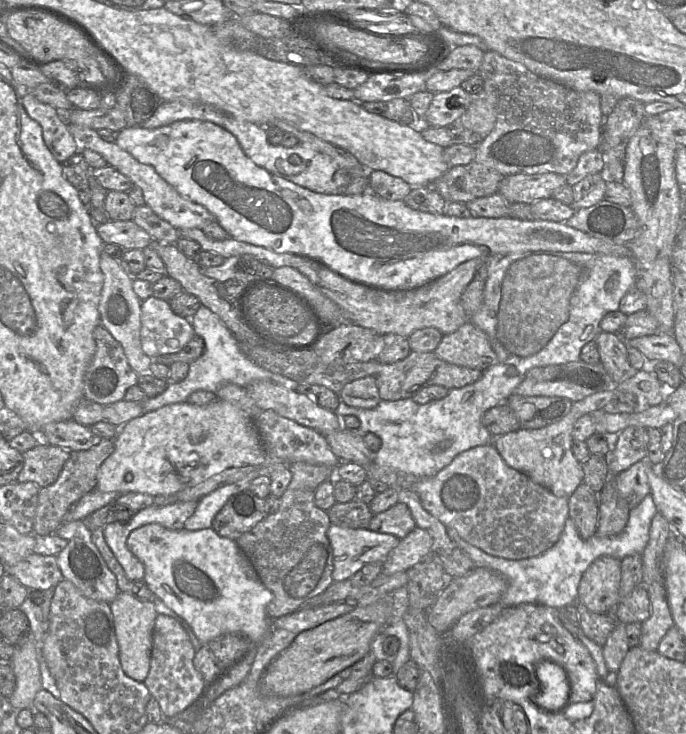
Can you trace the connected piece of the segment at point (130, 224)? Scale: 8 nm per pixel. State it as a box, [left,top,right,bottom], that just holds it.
[96,220,153,250]

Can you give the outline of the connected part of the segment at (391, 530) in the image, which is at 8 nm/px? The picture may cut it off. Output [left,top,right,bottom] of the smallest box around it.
[367,502,417,539]

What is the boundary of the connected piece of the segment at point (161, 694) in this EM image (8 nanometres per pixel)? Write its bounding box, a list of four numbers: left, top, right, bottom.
[143,614,206,718]

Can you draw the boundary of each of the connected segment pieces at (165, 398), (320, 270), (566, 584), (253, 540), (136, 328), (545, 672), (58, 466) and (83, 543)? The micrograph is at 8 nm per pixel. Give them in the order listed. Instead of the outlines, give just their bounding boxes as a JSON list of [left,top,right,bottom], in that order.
[[142,305,298,413],[178,228,492,337],[446,494,656,608],[235,462,335,619],[98,251,152,374],[532,660,568,710],[17,441,70,488],[54,521,119,604]]

